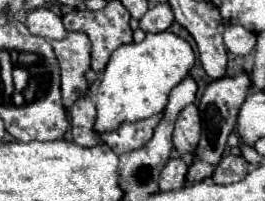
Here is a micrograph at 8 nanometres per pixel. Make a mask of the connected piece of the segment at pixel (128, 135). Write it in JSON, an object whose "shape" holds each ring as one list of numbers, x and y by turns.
{"shape":[[155,114,151,118,145,118,145,120,139,120,139,122,133,122,133,124,125,122,117,130,103,132,101,142,107,144,117,156,129,154,129,152,145,146,151,140,153,130,155,130,155,126,159,124,161,118,163,118,163,114]]}

